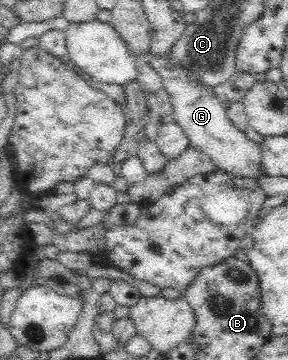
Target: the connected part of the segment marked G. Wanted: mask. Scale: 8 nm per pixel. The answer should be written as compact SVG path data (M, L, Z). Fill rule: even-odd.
M169 53L162 56L145 55L151 67L163 80L163 88L171 94L173 102L173 121L179 124L189 140L189 144L206 153L218 171L227 172L235 178L247 178L258 181L266 175L262 166L262 155L259 144L249 139L245 132L237 129L227 117L222 102L214 95L213 89L195 85L188 79L187 72L181 68L169 68Z

